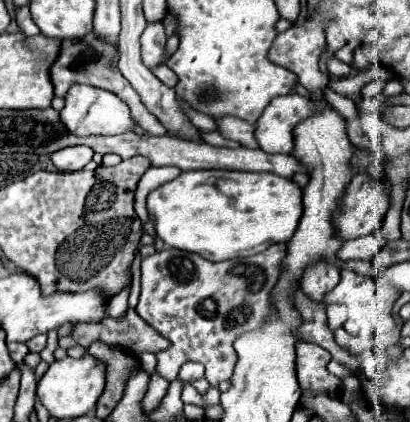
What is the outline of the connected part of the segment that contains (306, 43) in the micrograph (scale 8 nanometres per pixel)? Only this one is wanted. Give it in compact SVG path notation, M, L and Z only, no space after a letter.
M310 19L310 21L306 21L306 23L300 25L300 27L294 25L292 29L286 29L284 33L278 33L276 39L272 41L270 51L268 51L268 59L270 59L272 63L276 63L276 65L280 65L280 67L284 67L284 69L288 69L288 71L292 71L292 73L298 77L298 81L300 81L308 91L312 91L312 89L316 89L316 87L326 87L326 85L328 85L328 77L322 75L320 69L318 69L318 55L320 55L320 51L322 51L324 45L326 45L324 29L322 29L320 25L322 25L320 19Z

